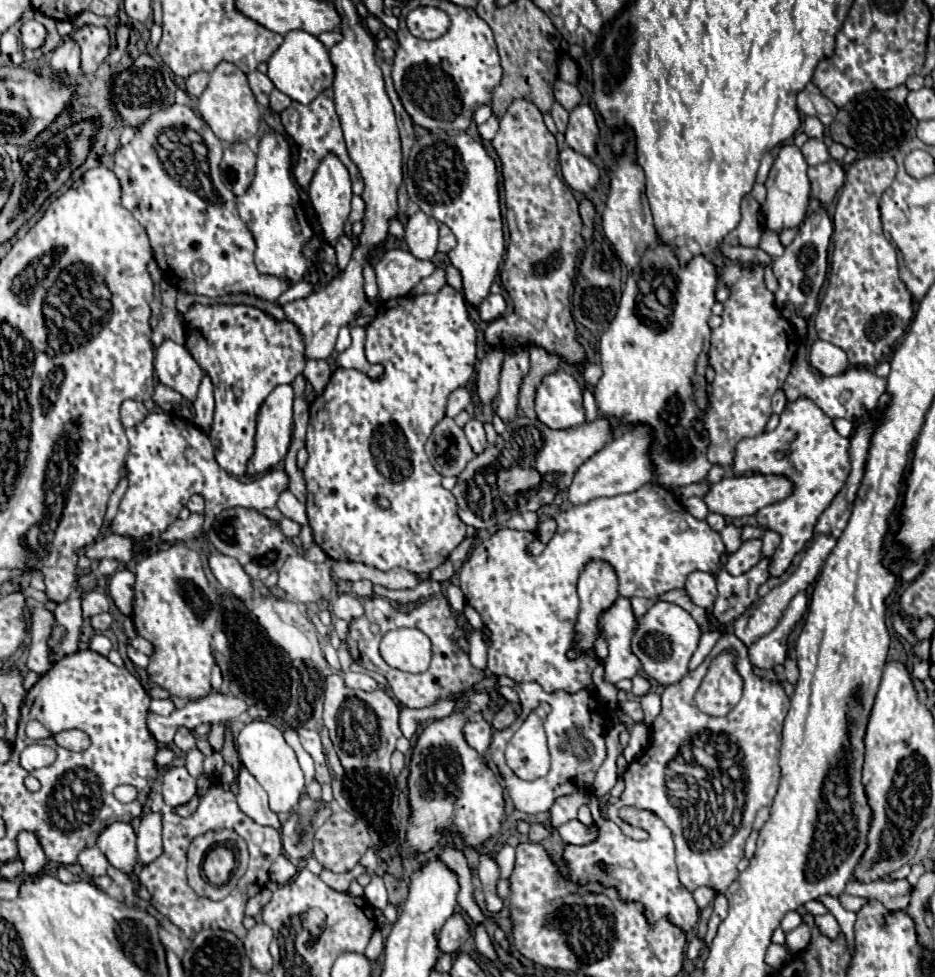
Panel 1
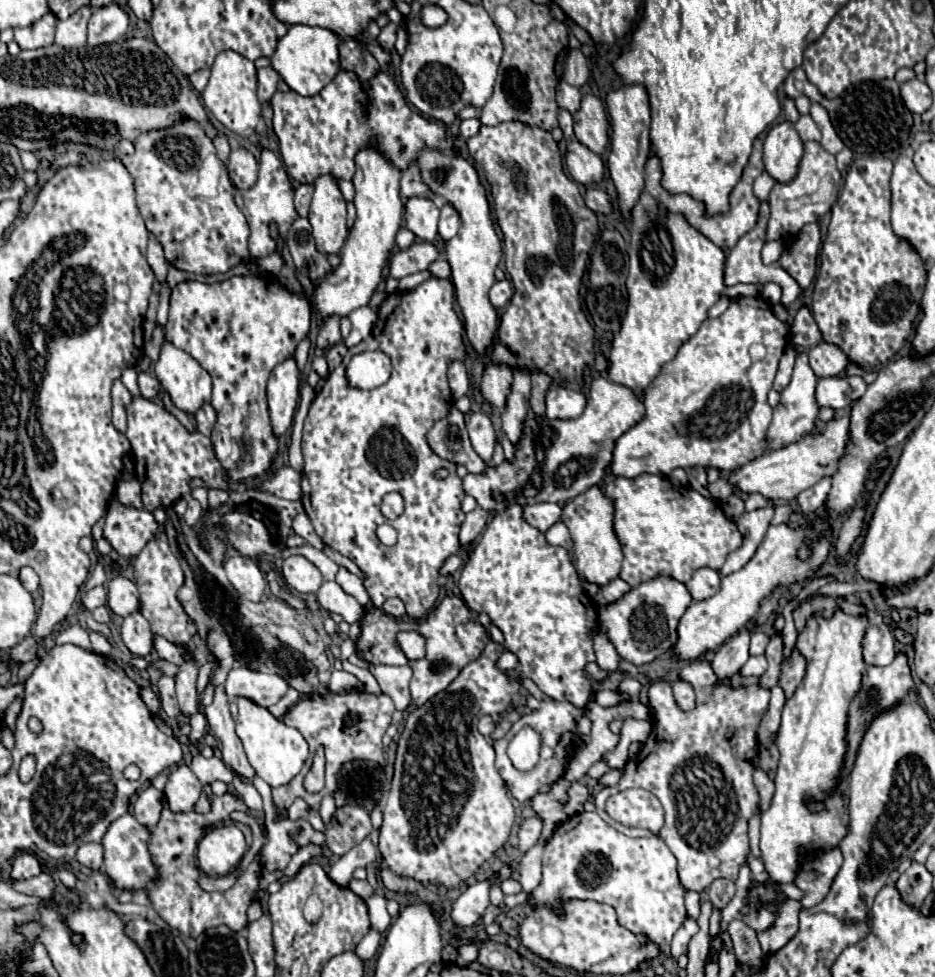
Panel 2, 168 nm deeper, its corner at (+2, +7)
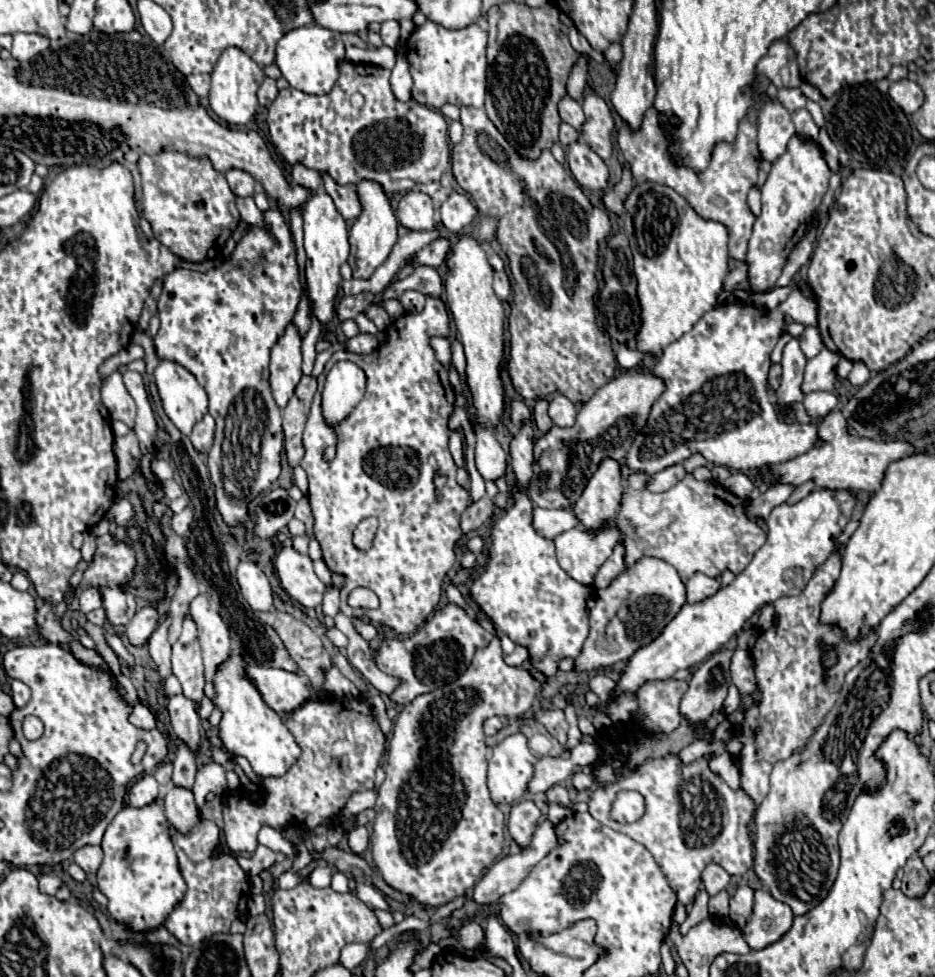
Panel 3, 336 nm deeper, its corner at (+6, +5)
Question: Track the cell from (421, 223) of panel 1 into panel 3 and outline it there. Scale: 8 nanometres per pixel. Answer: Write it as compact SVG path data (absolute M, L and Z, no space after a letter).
M408 192L400 198L396 218L404 228L410 230L430 230L434 228L434 208L432 198L424 192Z

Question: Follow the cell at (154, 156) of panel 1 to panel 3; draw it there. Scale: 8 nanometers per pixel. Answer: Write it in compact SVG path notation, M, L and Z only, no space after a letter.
M160 152L156 156L144 154L138 160L138 168L142 174L144 218L150 222L154 238L160 240L164 246L168 246L182 260L202 262L202 260L214 258L240 222L240 214L236 208L236 196L228 188L224 174L216 172L206 158L190 158L180 152Z

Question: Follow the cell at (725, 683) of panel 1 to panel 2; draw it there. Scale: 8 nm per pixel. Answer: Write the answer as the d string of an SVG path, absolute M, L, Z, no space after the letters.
M676 680L676 682L672 682L672 684L674 684L674 698L678 700L678 706L680 706L680 708L686 708L686 710L694 708L696 696L694 696L694 690L690 688L690 684L680 682L680 680Z

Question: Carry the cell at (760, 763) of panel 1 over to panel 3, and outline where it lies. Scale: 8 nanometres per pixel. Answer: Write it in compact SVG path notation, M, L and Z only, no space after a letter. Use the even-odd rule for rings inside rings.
M676 756L646 760L630 776L598 786L588 806L598 822L630 836L652 852L670 888L676 892L678 902L684 906L694 902L706 862L718 862L732 876L742 876L752 868L754 846L748 834L748 822L754 816L756 804L742 790L730 790L726 782L708 768L708 760L704 758L688 766ZM622 790L634 790L644 796L644 814L638 822L620 824L610 818L612 802Z

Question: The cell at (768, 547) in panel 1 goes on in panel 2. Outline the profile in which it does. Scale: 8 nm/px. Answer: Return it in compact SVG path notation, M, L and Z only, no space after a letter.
M784 504L784 506L778 506L776 508L776 512L774 512L774 518L772 518L772 526L778 526L778 524L784 524L784 522L788 522L788 516L790 516L790 512L792 512L792 506L790 504Z

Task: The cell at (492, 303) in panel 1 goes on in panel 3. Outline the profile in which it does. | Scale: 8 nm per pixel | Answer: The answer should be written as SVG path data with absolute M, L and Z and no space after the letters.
M494 272L494 292L498 294L500 300L506 300L510 296L510 280L508 274L502 272Z

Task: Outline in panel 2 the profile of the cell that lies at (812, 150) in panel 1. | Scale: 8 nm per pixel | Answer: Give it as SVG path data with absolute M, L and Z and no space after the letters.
M800 116L796 122L796 132L804 142L820 142L820 130L810 116Z

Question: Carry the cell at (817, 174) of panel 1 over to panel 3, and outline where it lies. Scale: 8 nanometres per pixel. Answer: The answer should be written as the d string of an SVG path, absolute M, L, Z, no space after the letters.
M792 136L786 152L772 162L768 180L762 186L762 212L756 218L750 242L748 242L748 282L752 292L766 292L776 286L776 280L794 250L812 224L814 212L820 206L830 182L830 168L816 142Z

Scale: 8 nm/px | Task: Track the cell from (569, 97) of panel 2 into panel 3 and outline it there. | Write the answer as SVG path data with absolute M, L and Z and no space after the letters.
M566 96L566 98L558 104L558 110L560 110L560 118L562 118L566 124L574 126L574 128L580 132L584 120L586 120L586 116L584 116L584 112L582 112L582 106L580 106L576 100L572 100L570 96Z

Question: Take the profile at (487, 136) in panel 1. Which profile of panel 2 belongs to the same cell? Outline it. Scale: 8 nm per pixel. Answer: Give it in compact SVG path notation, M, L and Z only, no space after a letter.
M472 118L472 120L462 120L462 124L460 124L460 134L464 136L464 138L472 138L472 136L476 136L478 134L478 130L480 130L480 120L478 118Z

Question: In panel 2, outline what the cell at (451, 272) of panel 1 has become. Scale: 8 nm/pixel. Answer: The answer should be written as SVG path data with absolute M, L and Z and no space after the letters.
M438 258L434 264L430 264L428 270L430 270L432 276L436 276L436 278L450 278L450 274L452 274L450 264L448 264L448 260L444 260L444 258Z

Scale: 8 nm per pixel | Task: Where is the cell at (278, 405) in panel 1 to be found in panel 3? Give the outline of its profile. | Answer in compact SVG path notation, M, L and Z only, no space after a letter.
M290 322L278 342L272 346L270 356L270 386L274 392L274 400L280 408L286 406L290 394L294 394L294 386L302 378L302 352L300 352L300 332Z

